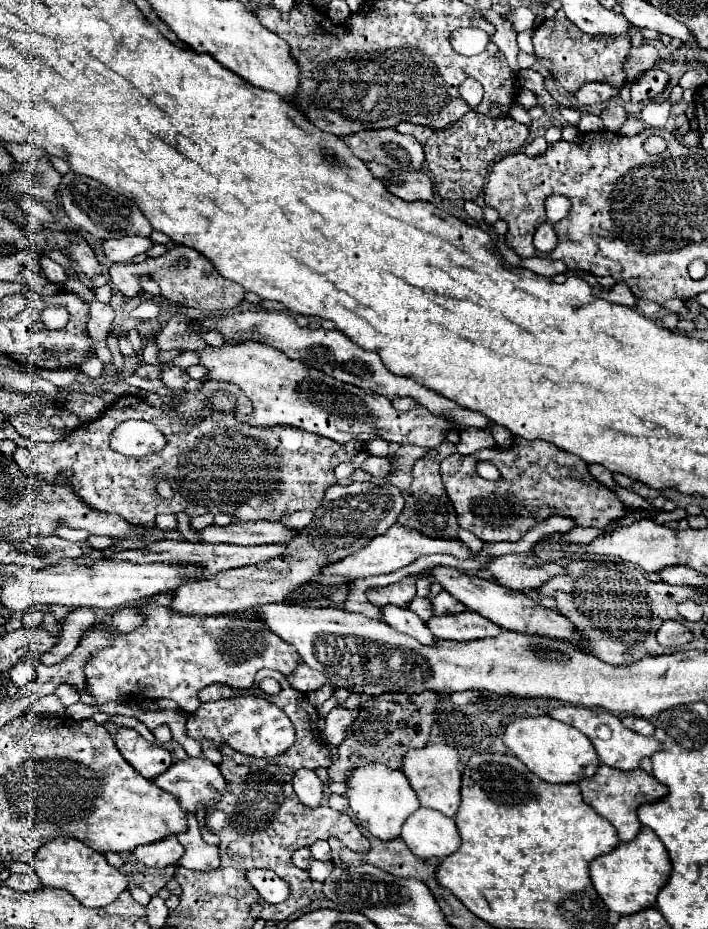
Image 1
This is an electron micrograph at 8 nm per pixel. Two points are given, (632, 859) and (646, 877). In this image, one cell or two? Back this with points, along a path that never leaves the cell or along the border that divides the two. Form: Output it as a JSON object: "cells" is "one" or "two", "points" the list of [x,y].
{"cells":"one","points":[[636,869]]}

